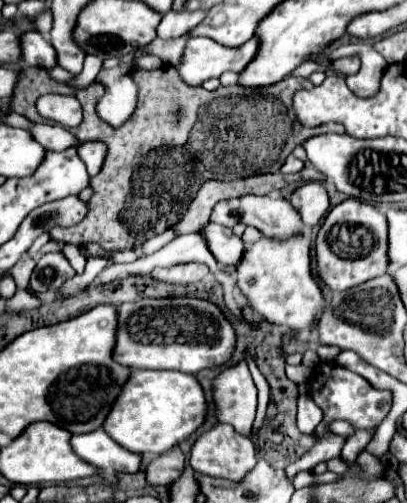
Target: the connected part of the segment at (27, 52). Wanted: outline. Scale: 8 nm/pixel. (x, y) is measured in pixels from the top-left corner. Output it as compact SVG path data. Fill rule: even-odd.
M37 31L21 33L19 45L21 45L21 61L25 65L37 65L45 69L55 65L55 49Z

